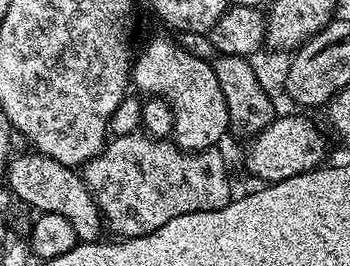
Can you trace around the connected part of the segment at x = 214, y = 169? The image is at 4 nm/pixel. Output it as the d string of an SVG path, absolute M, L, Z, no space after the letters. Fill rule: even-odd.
M147 133L115 136L100 154L95 155L82 168L84 179L92 190L92 196L100 206L101 216L110 232L117 231L117 236L133 239L139 235L149 235L154 229L162 229L166 221L182 217L182 213L198 213L222 209L232 202L234 192L228 180L228 167L219 155L219 150L183 151L175 142L167 138L154 139Z

